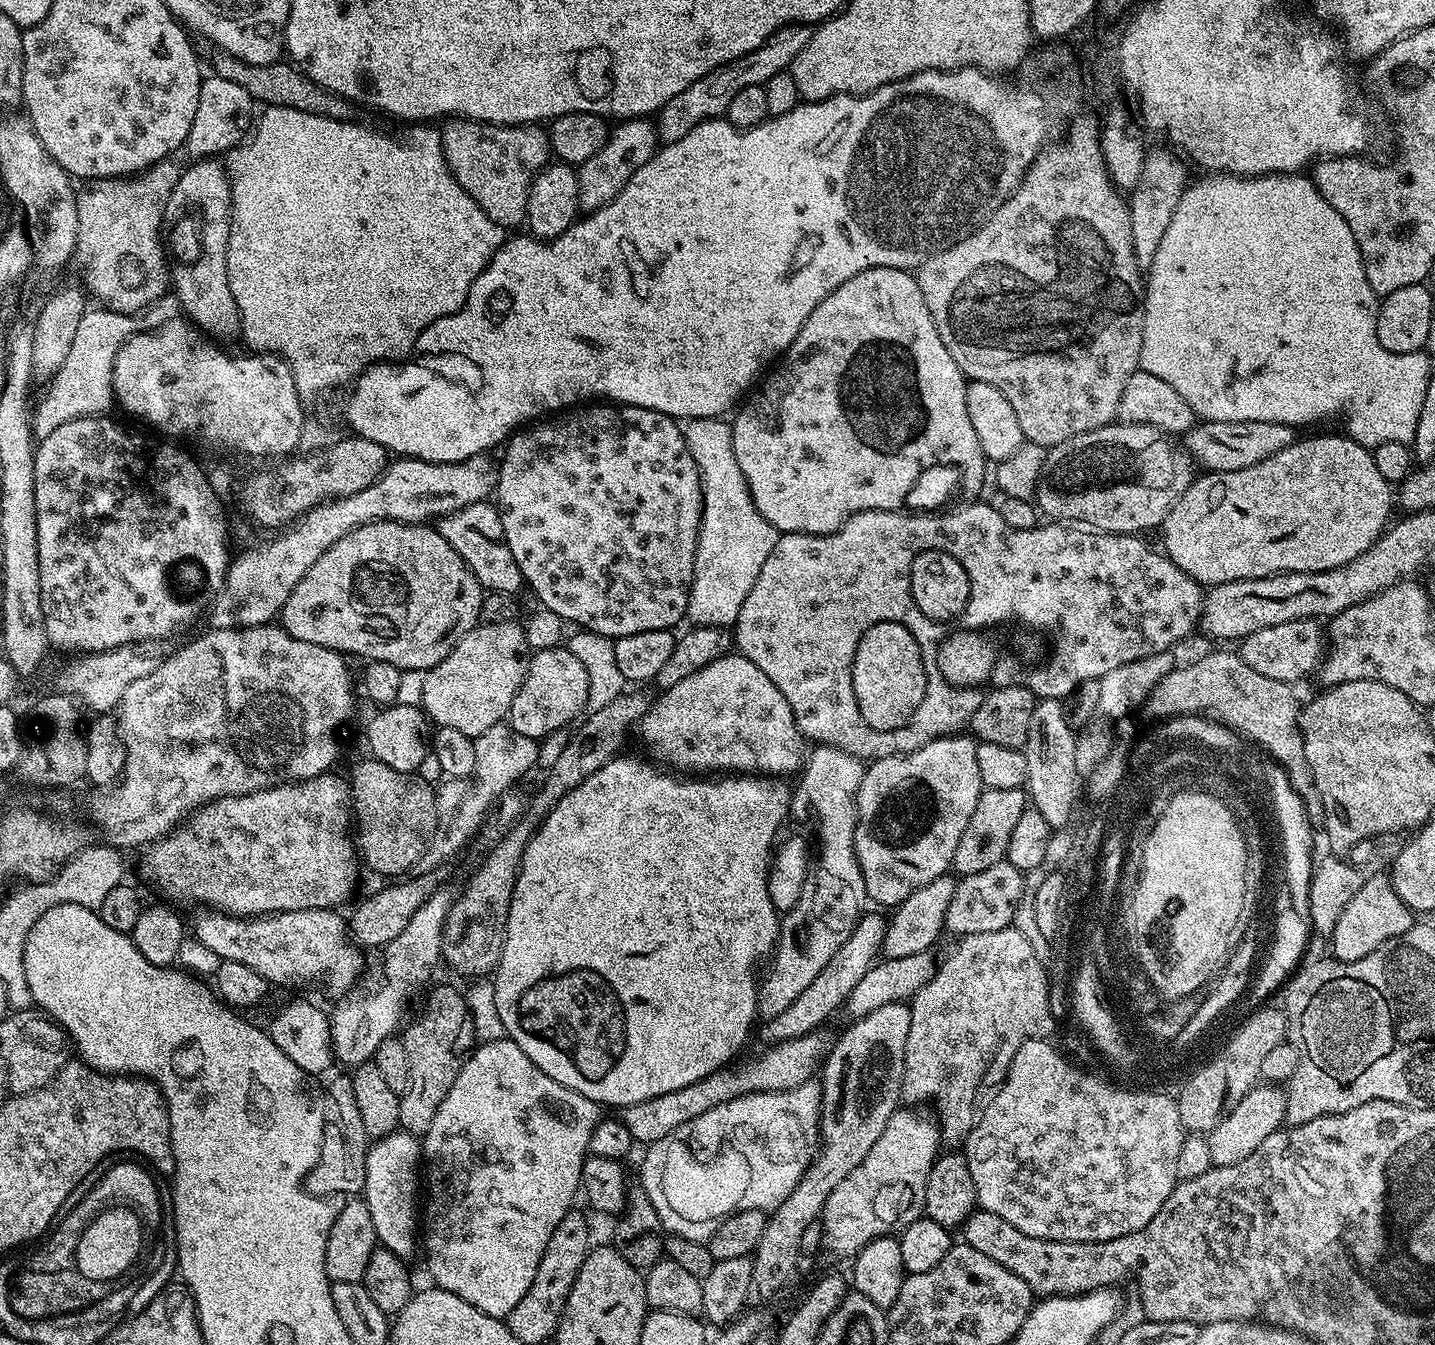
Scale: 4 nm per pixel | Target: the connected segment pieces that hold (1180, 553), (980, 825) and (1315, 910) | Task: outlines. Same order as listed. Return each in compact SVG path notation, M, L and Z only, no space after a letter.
M1341 434L1341 436L1312 436L1309 440L1300 438L1297 439L1296 443L1286 446L1286 450L1278 450L1278 454L1270 454L1270 458L1262 458L1262 462L1254 462L1254 466L1246 466L1246 470L1205 471L1200 475L1197 475L1191 486L1176 499L1170 514L1165 518L1162 525L1162 533L1164 532L1162 548L1168 559L1176 563L1186 574L1190 574L1190 578L1194 578L1201 586L1215 586L1235 580L1253 580L1254 578L1278 576L1281 572L1329 572L1338 566L1354 562L1354 558L1366 554L1366 550L1370 550L1370 546L1374 546L1376 539L1384 535L1393 519L1393 485L1388 484L1386 478L1382 478L1382 473L1378 471L1378 466L1374 466L1371 451L1347 434Z
M984 788L978 798L978 806L974 806L974 814L970 814L970 822L966 822L966 830L962 830L962 839L954 849L951 871L957 877L978 874L1005 860L1006 845L1018 818L1030 807L1030 801L1024 788L1014 790L990 790Z
M1388 832L1379 837L1379 844L1374 854L1365 862L1364 868L1351 864L1351 859L1331 854L1317 855L1312 861L1312 881L1310 882L1309 894L1309 918L1311 920L1311 931L1317 936L1331 937L1334 926L1338 926L1338 918L1342 916L1342 910L1346 910L1346 902L1362 890L1362 886L1368 878L1387 871L1392 863L1397 860L1398 854L1402 852L1406 838L1400 832Z

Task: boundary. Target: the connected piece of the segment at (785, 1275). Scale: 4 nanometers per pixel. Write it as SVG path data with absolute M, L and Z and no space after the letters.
M904 1002L878 1006L878 1010L853 1019L836 1044L834 1040L831 1045L822 1065L818 1154L813 1155L812 1163L786 1202L771 1209L766 1230L762 1230L762 1238L758 1238L756 1251L751 1255L750 1290L746 1290L749 1305L764 1306L760 1304L772 1299L795 1274L802 1259L800 1247L806 1226L823 1217L826 1198L834 1186L870 1154L870 1146L878 1142L886 1122L895 1114L902 1100L904 1051L911 1013L911 1007Z

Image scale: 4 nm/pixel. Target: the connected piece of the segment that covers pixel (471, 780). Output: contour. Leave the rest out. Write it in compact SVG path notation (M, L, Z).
M501 722L495 724L490 730L474 738L475 742L475 768L470 777L462 779L450 778L443 781L436 793L437 800L437 828L432 836L432 841L423 856L413 865L412 876L421 876L430 873L434 869L441 867L442 859L448 854L452 854L462 849L471 838L472 834L479 828L484 816L490 806L492 807L511 789L514 782L518 781L538 760L539 743L525 735L518 734L511 728L511 725Z

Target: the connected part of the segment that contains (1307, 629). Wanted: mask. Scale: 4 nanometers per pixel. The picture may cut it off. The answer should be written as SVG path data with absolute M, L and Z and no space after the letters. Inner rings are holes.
M1295 620L1282 622L1282 626L1270 626L1266 630L1258 630L1245 636L1238 644L1238 655L1246 666L1258 670L1258 674L1266 674L1266 678L1280 680L1291 685L1292 680L1304 680L1315 673L1324 662L1326 655L1326 632L1319 628L1316 620Z

